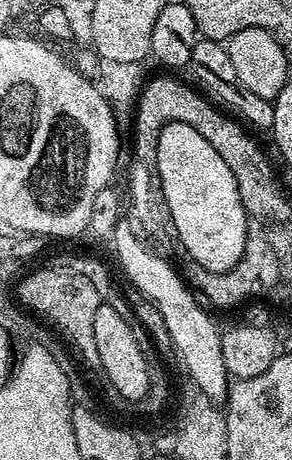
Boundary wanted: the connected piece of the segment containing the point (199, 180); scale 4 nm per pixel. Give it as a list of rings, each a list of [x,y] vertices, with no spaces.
[[[171,122],[161,128],[155,149],[155,174],[161,180],[171,226],[179,234],[187,254],[212,272],[229,272],[243,258],[250,221],[231,174],[231,166],[219,158],[215,146],[187,122]]]

